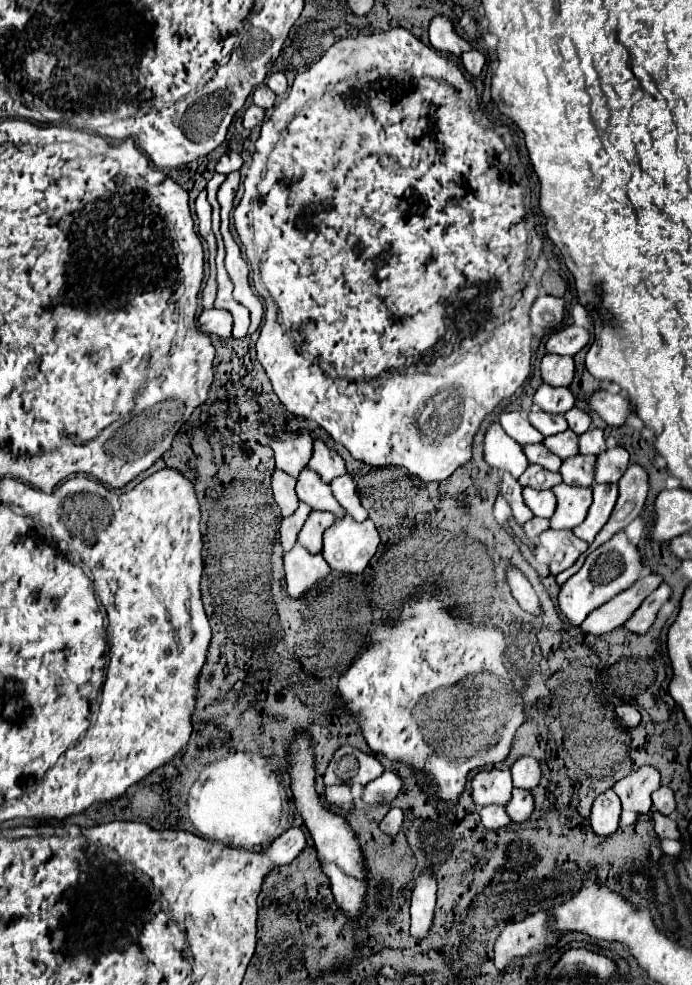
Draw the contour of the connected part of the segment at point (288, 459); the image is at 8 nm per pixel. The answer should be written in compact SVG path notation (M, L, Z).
M278 432L278 438L272 442L272 450L276 468L284 470L292 478L298 478L298 474L308 466L312 458L312 438L306 432Z

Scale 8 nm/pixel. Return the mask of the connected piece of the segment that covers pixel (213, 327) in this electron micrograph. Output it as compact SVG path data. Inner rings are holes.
M220 308L202 310L202 314L198 316L198 326L206 334L230 338L232 336L232 314L226 310L220 310Z

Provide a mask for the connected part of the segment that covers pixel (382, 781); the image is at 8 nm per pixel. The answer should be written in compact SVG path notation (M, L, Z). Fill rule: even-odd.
M384 770L384 774L370 784L366 784L366 790L362 794L364 802L378 802L378 804L390 804L402 790L404 782L398 774Z

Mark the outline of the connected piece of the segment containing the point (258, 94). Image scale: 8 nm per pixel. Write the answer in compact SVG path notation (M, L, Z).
M262 84L262 86L258 86L258 88L254 90L252 100L254 100L254 104L256 104L256 106L260 106L260 108L268 110L268 108L272 108L272 106L274 106L274 102L276 102L276 94L274 94L266 84Z

